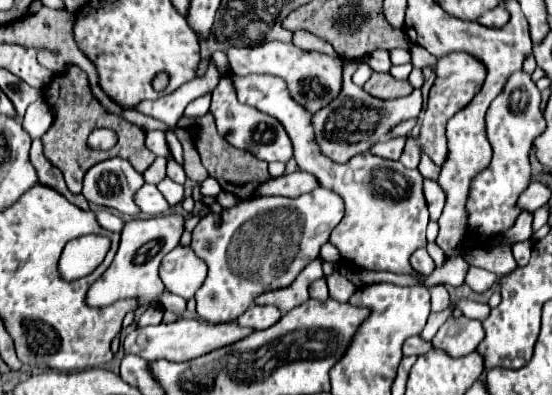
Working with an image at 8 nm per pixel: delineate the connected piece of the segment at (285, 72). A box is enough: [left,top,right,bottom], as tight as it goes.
[227,42,341,112]

